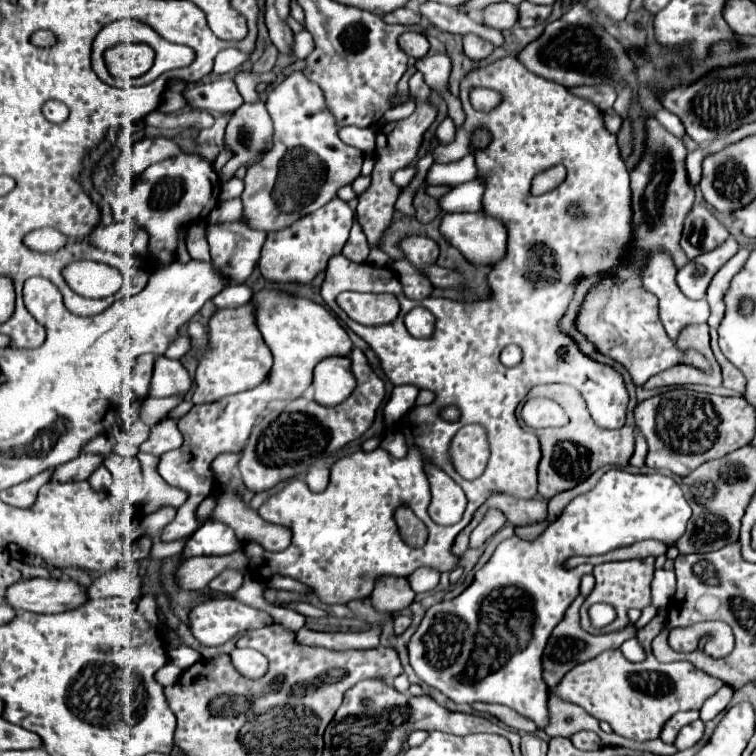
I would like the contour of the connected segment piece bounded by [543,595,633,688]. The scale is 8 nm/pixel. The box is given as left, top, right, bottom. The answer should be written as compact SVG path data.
M579 595L577 600L569 606L569 610L565 612L563 620L559 622L559 626L555 626L547 646L545 646L545 652L543 652L543 680L551 686L555 686L565 672L569 672L573 666L581 664L581 662L587 662L595 656L599 656L603 650L615 650L619 648L625 640L629 640L633 636L633 628L627 626L625 630L621 632L611 632L611 634L601 634L601 636L591 636L587 634L585 630L581 630L579 626L579 606L583 604L583 596Z

